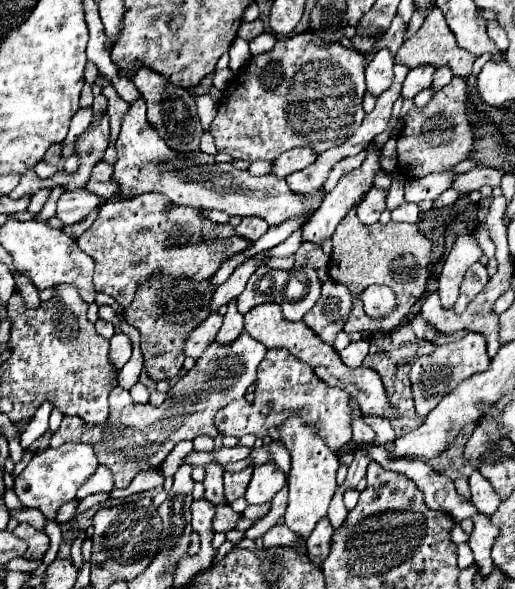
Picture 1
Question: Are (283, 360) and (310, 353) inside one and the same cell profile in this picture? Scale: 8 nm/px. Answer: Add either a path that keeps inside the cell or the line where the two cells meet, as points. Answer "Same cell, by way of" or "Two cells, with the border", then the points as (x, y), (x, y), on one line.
Two cells, with the border (267, 350), (288, 350), (300, 362), (308, 364), (322, 382), (326, 382), (331, 387), (344, 389), (349, 395)

